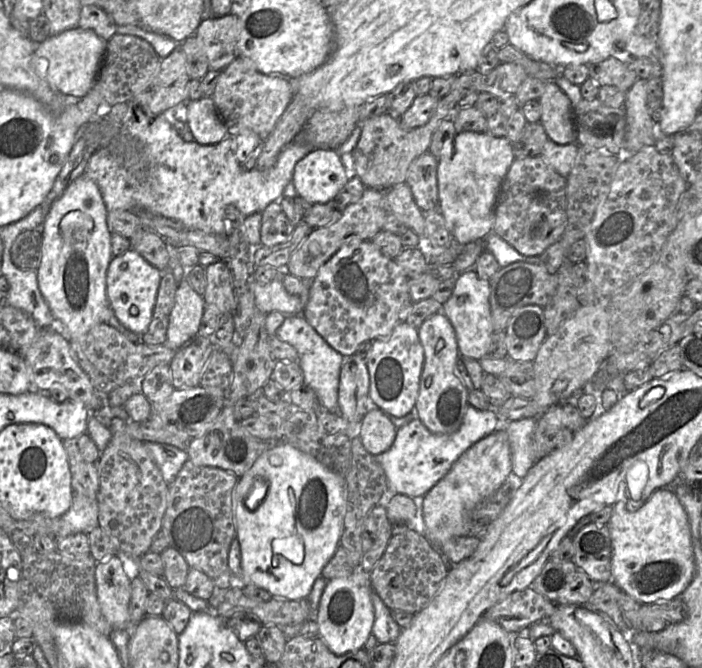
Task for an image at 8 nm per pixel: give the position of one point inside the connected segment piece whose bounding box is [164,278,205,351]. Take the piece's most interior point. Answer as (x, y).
(185, 318)

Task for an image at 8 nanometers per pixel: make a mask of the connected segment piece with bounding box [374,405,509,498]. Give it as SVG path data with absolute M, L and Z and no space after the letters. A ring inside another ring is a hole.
M468 405L461 426L450 434L431 432L419 418L397 428L392 446L387 451L374 456L385 472L388 492L411 498L423 497L450 471L455 461L467 449L495 430L504 429L507 422L509 420L502 420L493 409L479 410Z

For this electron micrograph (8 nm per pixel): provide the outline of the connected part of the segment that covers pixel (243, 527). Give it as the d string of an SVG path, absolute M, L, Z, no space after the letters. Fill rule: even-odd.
M274 443L238 478L233 490L233 510L236 538L241 551L241 583L265 589L276 598L307 599L315 580L321 576L324 566L340 544L345 514L345 479L292 445ZM257 477L267 482L268 489L263 501L250 510L245 505L245 499Z

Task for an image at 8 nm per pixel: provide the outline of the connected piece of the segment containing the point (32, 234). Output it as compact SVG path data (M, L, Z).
M41 230L20 233L11 247L11 260L22 270L38 270L42 259Z

